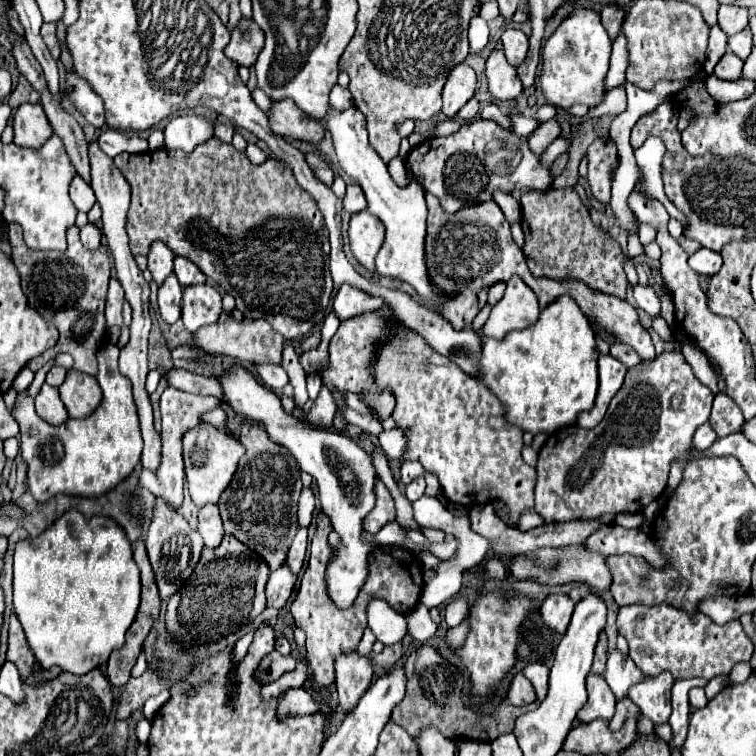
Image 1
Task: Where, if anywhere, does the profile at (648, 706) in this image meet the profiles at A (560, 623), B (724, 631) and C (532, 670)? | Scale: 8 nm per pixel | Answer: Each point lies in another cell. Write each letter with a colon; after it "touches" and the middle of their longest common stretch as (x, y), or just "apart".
A: apart
B: touches (661, 672)
C: apart

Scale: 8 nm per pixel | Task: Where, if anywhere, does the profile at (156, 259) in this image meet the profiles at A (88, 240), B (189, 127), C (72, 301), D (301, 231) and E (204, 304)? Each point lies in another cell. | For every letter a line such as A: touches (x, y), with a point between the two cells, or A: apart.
A: apart
B: apart
C: apart
D: touches (163, 243)
E: apart

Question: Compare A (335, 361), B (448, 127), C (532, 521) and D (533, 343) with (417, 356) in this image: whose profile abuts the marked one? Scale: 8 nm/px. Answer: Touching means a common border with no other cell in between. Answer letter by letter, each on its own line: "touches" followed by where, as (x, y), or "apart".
A: touches (375, 380)
B: apart
C: touches (521, 512)
D: touches (502, 405)

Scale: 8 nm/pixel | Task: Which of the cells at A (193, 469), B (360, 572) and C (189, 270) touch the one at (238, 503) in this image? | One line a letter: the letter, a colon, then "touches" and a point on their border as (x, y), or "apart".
A: touches (236, 467)
B: touches (276, 442)
C: apart

